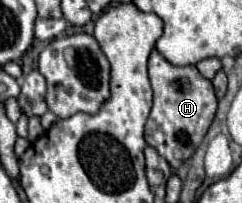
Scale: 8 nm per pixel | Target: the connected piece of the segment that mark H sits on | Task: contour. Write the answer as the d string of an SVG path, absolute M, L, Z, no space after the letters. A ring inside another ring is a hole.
M153 50L149 58L149 78L153 86L153 108L145 124L145 142L153 146L171 168L179 168L183 160L191 158L211 126L217 110L213 84L203 78L195 66L173 66L157 50ZM177 150L181 150L181 158L175 156Z

